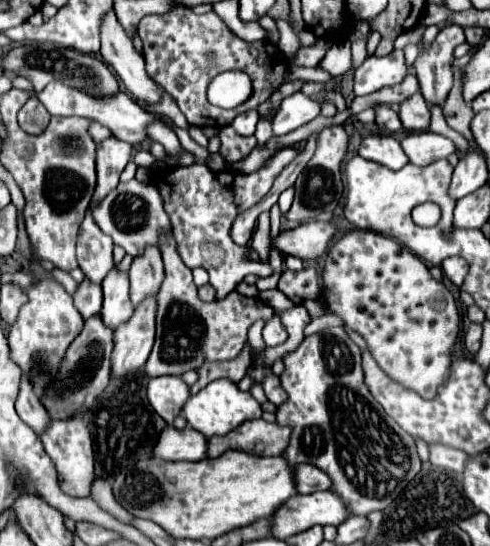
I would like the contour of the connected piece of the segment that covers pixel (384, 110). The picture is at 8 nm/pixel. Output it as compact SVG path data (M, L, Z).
M378 105L376 109L376 125L386 131L386 133L396 133L402 129L402 123L400 123L400 117L396 111L392 111L388 105Z

